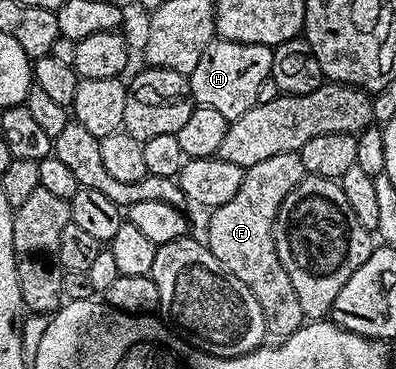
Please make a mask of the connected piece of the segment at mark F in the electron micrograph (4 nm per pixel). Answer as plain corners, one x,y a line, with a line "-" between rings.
299,152
274,154
274,158
266,158
266,162
245,168
238,194
234,194
230,202
211,209
209,215
212,217
208,220
208,249
231,276
250,286
250,294
254,294
258,306
262,306
264,331
269,337
276,336
272,338
294,334
306,323
290,274
286,274
278,258
275,234
276,215
286,194
304,181
305,175

